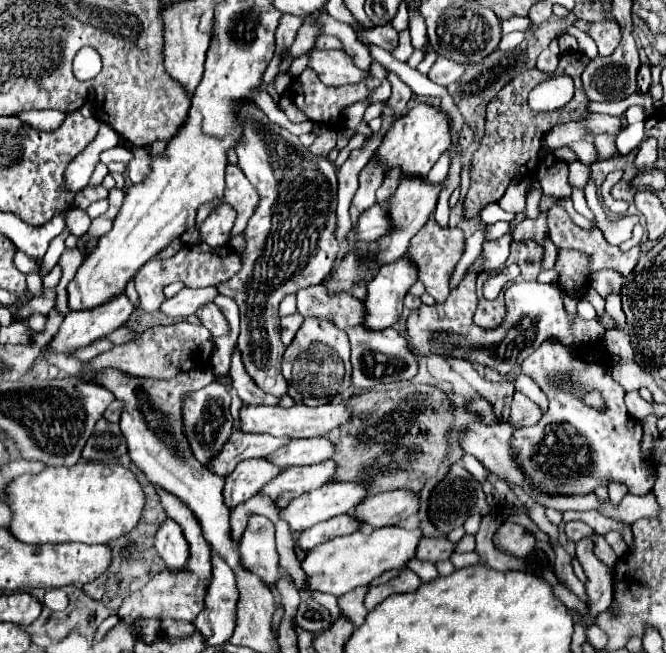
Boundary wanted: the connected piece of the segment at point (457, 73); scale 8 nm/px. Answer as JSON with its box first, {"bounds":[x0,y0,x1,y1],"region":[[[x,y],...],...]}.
{"bounds":[427,57,465,87],"region":[[[439,57],[437,61],[435,61],[435,65],[431,67],[431,71],[427,73],[427,77],[431,79],[431,81],[435,81],[437,85],[443,85],[443,87],[447,87],[449,83],[455,83],[463,73],[465,73],[465,65],[459,65],[459,63],[455,63],[455,61],[451,61],[451,59],[445,59],[445,57]]]}

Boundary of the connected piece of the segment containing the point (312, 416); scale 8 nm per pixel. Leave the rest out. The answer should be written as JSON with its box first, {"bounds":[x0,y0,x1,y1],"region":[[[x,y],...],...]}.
{"bounds":[235,403,351,439],"region":[[[325,403],[319,407],[307,407],[307,405],[295,405],[291,409],[283,407],[269,407],[269,405],[245,405],[239,411],[239,423],[235,429],[243,433],[269,433],[275,437],[289,437],[289,439],[309,439],[309,437],[321,437],[329,433],[331,429],[347,423],[351,413],[347,411],[345,403]]]}

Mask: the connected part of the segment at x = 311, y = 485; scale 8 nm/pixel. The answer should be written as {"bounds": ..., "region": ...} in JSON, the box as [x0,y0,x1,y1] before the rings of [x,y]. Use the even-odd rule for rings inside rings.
{"bounds":[261,461,335,509],"region":[[[323,461],[317,465],[307,465],[307,467],[291,467],[281,471],[275,479],[271,479],[261,491],[263,495],[271,497],[277,507],[283,509],[291,499],[317,489],[319,485],[325,485],[331,481],[335,473],[335,461]]]}

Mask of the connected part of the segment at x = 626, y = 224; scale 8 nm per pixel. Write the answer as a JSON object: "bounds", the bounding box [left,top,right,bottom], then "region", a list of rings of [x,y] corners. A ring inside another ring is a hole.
{"bounds":[585,177,637,245],"region":[[[591,177],[585,185],[585,199],[587,199],[589,209],[595,215],[595,225],[599,229],[603,229],[603,235],[607,241],[611,241],[613,245],[621,245],[623,241],[627,241],[631,237],[631,229],[637,225],[637,217],[625,217],[621,221],[609,221],[605,211],[603,211],[603,205],[599,203],[599,199],[595,195],[595,183]]]}

